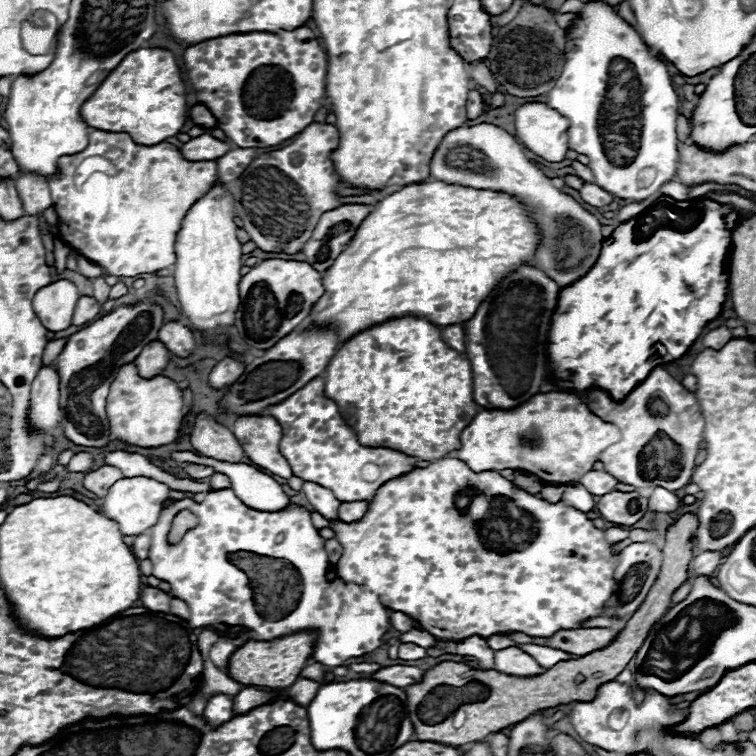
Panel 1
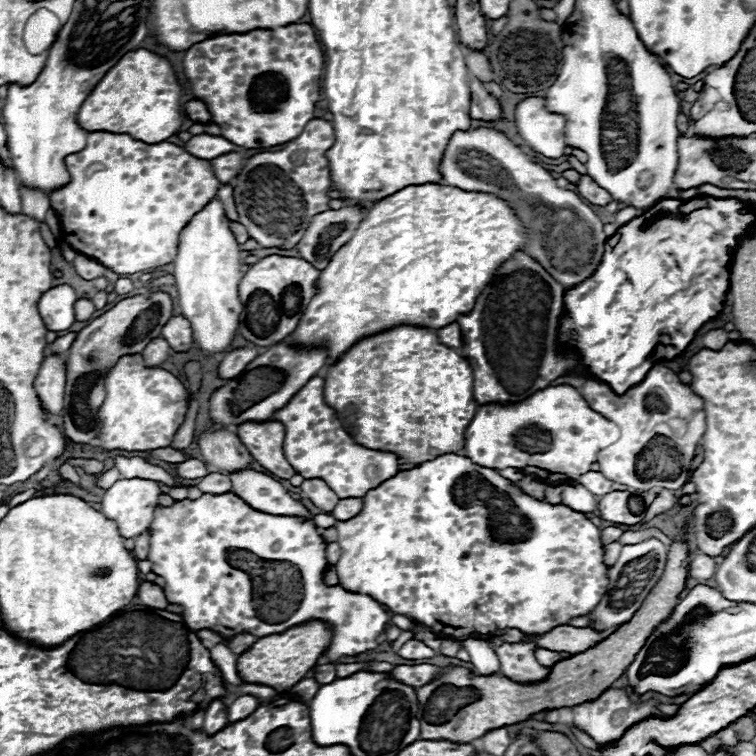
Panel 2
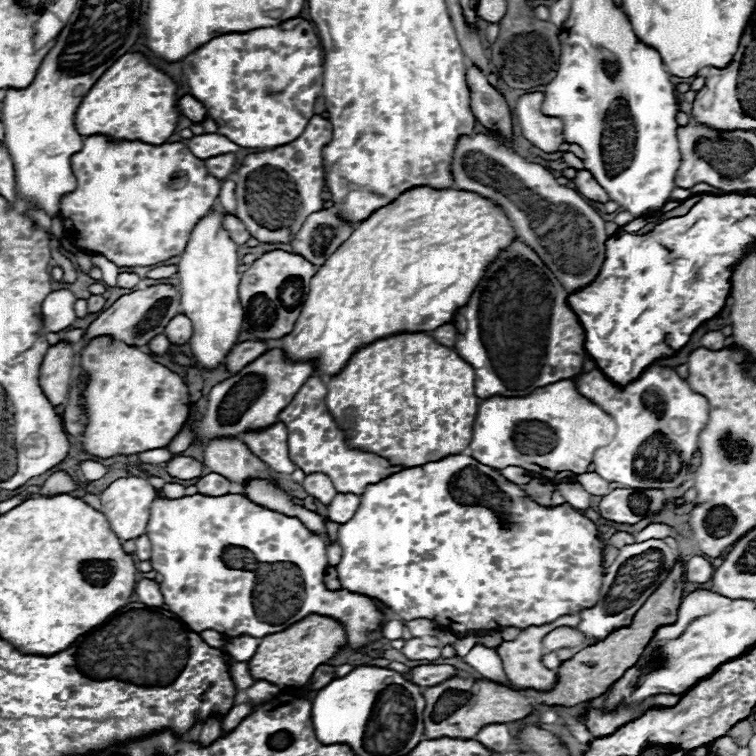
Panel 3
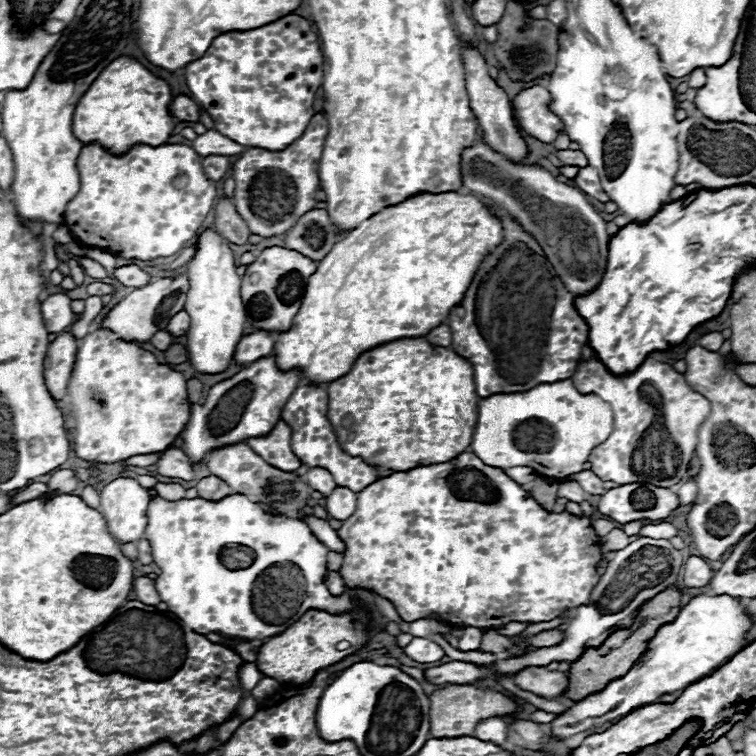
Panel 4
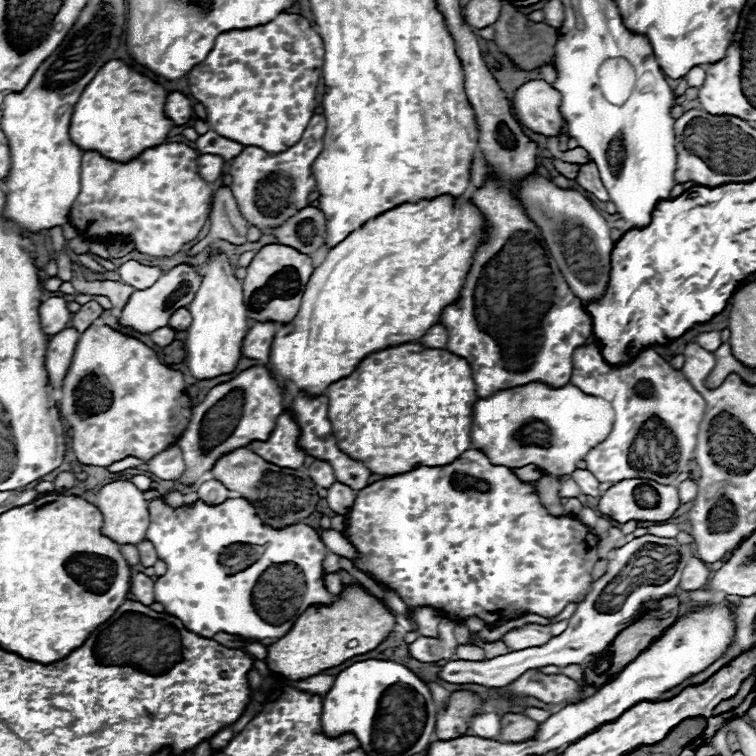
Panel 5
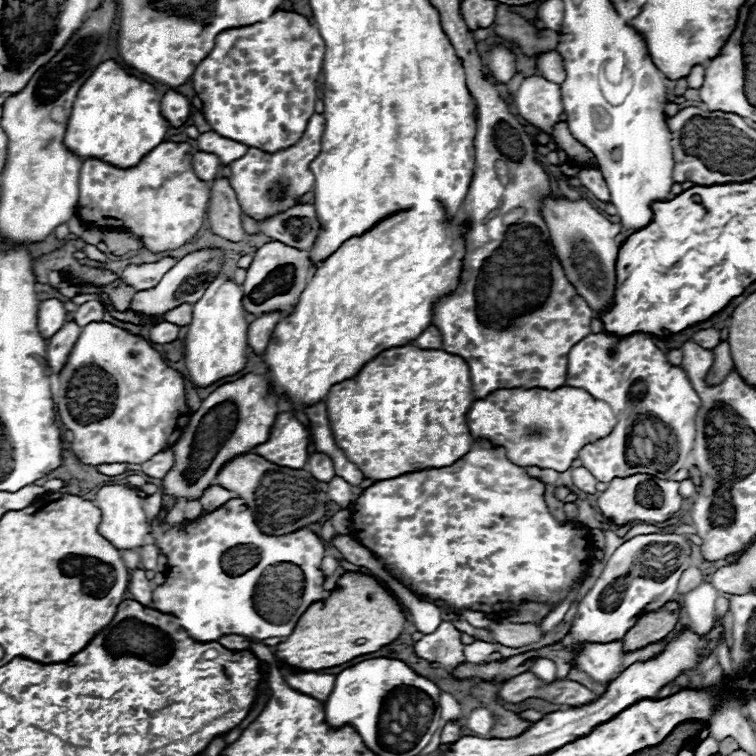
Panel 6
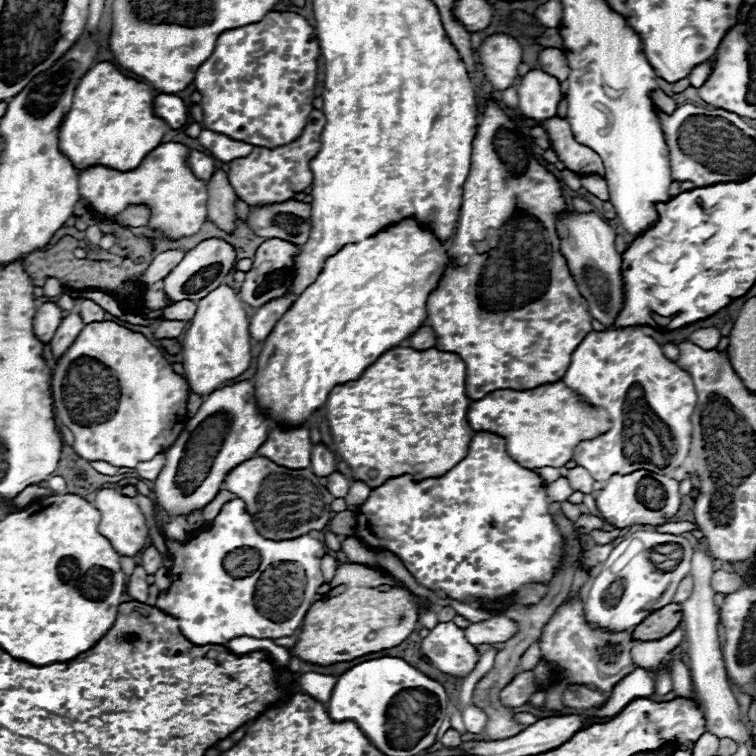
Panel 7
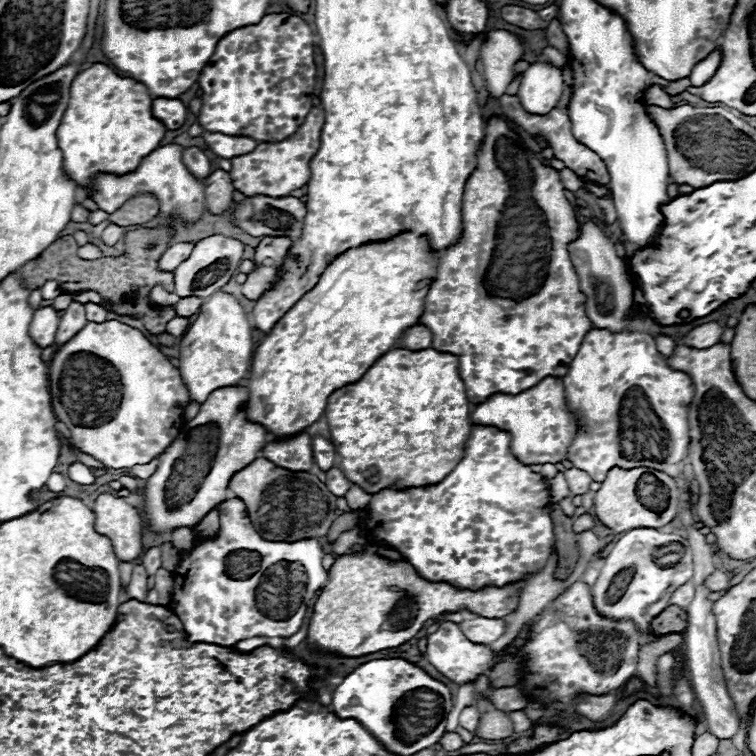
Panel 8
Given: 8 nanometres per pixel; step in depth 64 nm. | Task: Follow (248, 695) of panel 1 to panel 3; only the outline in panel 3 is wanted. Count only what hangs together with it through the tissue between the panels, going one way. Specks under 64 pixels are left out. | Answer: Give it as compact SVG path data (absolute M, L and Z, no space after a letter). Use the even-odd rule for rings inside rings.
M236 704L236 706L222 718L222 734L232 732L248 714L250 714L250 704Z

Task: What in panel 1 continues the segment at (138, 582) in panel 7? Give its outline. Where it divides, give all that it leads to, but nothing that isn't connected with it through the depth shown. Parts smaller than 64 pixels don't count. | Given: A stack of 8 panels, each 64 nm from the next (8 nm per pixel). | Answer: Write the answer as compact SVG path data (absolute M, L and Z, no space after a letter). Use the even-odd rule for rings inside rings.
M146 586L140 594L140 602L148 608L148 610L162 610L162 612L170 612L170 596L154 586Z

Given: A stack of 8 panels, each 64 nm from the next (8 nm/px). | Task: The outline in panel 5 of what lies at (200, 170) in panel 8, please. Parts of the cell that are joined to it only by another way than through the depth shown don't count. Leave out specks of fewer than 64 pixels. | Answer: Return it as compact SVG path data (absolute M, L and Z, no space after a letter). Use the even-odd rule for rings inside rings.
M200 154L198 156L198 174L206 180L206 182L214 182L220 178L222 170L224 170L224 160L218 158L216 154Z

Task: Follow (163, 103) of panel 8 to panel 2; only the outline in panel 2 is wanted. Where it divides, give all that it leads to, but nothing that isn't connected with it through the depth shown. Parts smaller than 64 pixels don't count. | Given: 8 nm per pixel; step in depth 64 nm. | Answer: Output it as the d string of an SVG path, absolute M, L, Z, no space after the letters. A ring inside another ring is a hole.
M198 100L186 102L186 104L184 104L184 112L186 112L186 116L188 116L190 120L194 120L194 122L200 122L200 124L210 122L210 112L208 112L206 106L204 106L202 102L198 102Z

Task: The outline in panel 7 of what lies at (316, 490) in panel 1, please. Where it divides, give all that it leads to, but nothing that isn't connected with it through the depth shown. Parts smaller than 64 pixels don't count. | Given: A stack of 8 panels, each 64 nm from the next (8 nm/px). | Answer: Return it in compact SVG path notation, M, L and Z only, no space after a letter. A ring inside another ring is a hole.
M322 442L314 444L310 462L312 462L312 470L314 470L318 476L328 476L328 474L332 474L334 468L336 468L336 466L334 466L334 454L332 454L332 450L328 450Z

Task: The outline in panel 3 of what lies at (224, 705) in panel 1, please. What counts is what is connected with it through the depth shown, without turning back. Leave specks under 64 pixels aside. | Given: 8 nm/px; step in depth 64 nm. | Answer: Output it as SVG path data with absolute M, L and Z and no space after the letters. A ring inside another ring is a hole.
M210 716L200 732L200 744L210 746L214 740L218 740L222 734L222 720L218 716Z

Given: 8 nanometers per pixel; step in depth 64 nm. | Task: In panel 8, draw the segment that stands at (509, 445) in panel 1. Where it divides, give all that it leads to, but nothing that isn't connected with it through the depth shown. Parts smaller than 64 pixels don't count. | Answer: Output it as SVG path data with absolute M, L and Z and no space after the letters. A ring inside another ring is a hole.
M548 376L530 390L516 394L510 398L508 394L494 394L490 402L482 402L482 406L472 406L470 414L474 424L496 426L500 430L508 430L512 436L510 450L524 464L544 464L544 462L562 462L566 460L566 450L574 438L576 422L570 416L564 402L564 386L560 378Z

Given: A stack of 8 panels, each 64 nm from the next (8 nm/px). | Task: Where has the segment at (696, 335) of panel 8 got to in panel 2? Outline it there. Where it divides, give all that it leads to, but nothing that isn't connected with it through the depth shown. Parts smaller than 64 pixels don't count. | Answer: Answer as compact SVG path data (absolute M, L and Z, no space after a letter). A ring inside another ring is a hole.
M722 328L720 330L712 330L712 332L702 336L704 348L710 348L710 350L720 350L726 342L728 342L728 332L724 332Z

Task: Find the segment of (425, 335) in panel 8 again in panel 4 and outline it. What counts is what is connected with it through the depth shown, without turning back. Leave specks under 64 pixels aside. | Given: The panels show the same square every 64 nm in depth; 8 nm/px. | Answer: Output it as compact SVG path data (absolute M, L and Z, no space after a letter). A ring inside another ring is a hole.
M440 324L436 328L432 328L428 334L426 334L426 340L434 346L450 346L452 342L452 334L450 334L450 328L446 324Z

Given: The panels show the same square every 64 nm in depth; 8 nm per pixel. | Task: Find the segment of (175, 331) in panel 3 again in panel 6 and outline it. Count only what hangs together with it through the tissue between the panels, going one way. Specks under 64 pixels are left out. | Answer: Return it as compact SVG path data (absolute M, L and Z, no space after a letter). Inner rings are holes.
M180 304L178 308L168 310L168 312L164 314L163 320L166 322L174 322L174 324L178 324L178 326L190 324L190 320L192 320L192 304Z

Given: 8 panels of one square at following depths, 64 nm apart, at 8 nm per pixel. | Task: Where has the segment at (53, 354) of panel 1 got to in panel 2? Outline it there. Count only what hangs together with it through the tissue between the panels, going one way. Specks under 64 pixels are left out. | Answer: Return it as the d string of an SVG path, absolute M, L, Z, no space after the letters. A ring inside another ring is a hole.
M68 332L68 334L60 336L60 338L56 338L56 340L48 346L50 354L54 354L54 352L58 352L58 354L66 354L66 352L70 350L72 342L76 340L76 336L78 336L78 332Z

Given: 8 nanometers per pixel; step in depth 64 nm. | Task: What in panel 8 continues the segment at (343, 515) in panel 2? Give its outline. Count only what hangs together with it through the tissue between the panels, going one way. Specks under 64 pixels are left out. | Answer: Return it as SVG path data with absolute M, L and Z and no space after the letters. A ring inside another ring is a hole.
M330 468L328 472L326 472L326 486L328 486L328 490L334 494L334 496L344 496L348 490L350 490L350 482L348 482L348 478L342 474L342 470L340 468Z

